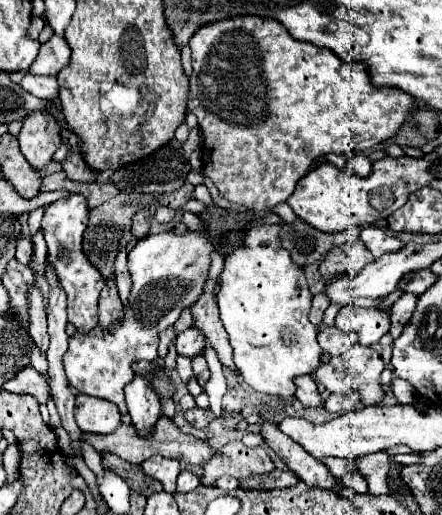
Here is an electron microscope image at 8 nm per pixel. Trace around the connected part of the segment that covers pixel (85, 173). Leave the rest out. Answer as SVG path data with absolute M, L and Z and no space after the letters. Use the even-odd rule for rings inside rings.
M69 152L69 154L65 156L65 160L61 162L61 166L63 166L67 178L77 180L77 182L93 182L93 180L97 180L97 176L99 176L97 172L93 172L93 170L85 164L83 156L77 154L77 152Z

